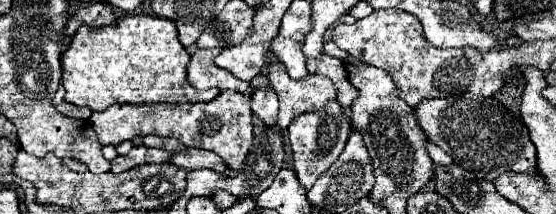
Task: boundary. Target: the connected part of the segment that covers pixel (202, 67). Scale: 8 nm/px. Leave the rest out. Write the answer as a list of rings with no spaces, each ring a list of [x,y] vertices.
[[[210,48],[210,50],[196,50],[192,54],[192,60],[188,64],[188,82],[198,90],[218,88],[218,90],[236,90],[246,92],[250,88],[248,82],[242,82],[228,70],[222,70],[214,64],[214,58],[222,52],[222,48]]]

